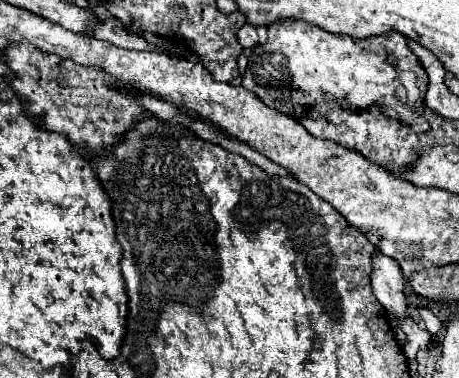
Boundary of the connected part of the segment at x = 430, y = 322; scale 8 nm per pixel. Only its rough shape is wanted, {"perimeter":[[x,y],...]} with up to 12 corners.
{"perimeter":[[419,308],[426,330],[435,337],[441,329],[440,320],[430,309]]}

